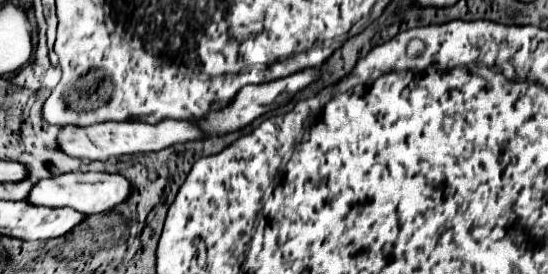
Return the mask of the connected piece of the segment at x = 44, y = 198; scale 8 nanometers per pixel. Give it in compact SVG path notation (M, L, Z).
M66 172L52 178L38 180L30 190L26 202L48 208L72 208L82 214L100 214L106 212L130 196L130 184L120 174L106 172Z

